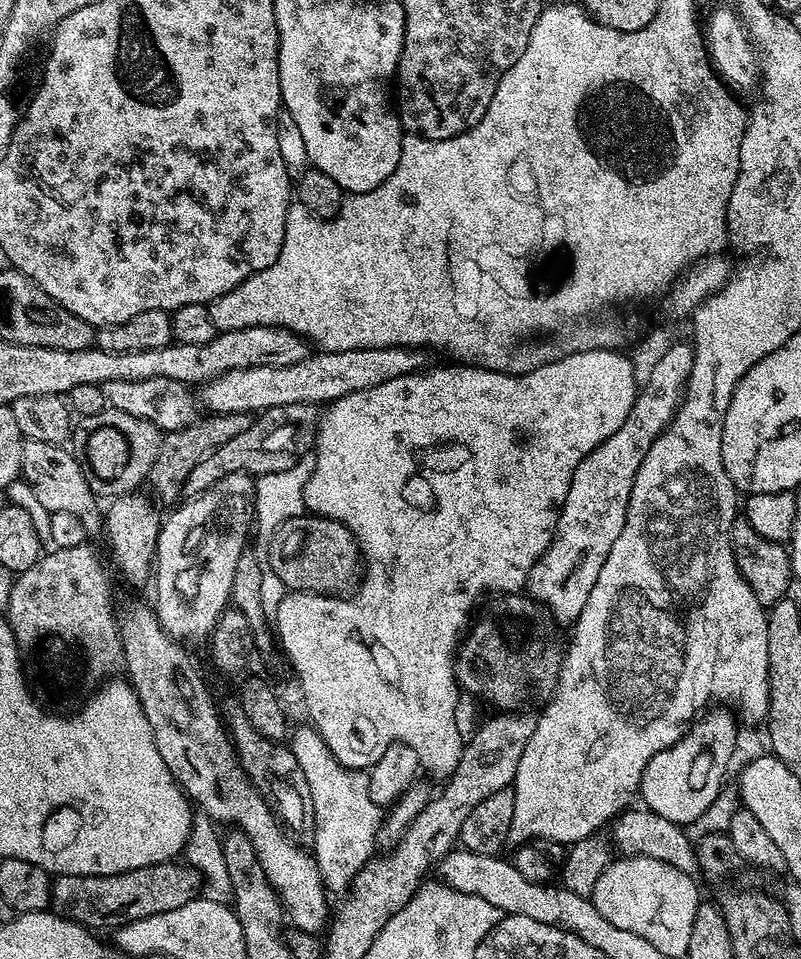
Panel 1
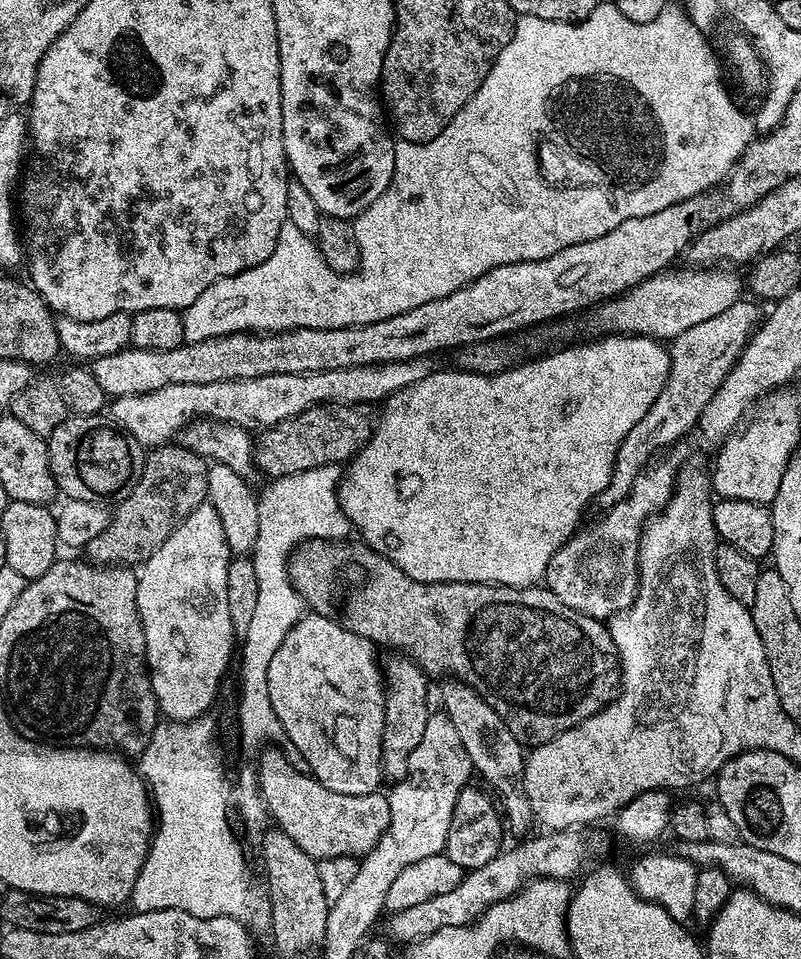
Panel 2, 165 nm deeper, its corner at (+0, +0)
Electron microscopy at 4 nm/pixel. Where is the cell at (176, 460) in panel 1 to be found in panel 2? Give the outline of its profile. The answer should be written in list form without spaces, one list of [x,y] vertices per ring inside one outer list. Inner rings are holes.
[[[161,446],[151,453],[144,461],[144,469],[134,486],[134,490],[115,505],[106,530],[94,538],[86,549],[86,556],[97,566],[140,566],[154,554],[174,534],[174,530],[194,511],[199,504],[205,503],[208,494],[209,461],[199,456],[197,452],[183,446]]]

